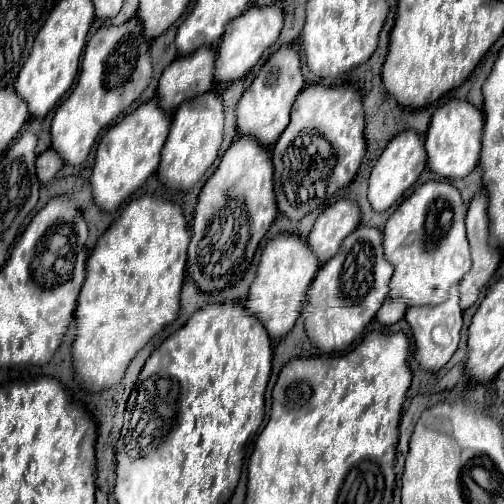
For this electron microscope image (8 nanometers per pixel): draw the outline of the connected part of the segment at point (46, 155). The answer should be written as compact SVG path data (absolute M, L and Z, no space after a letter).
M49 148L47 152L43 152L39 158L37 158L37 178L41 184L47 184L55 178L55 174L63 168L63 160L61 156Z

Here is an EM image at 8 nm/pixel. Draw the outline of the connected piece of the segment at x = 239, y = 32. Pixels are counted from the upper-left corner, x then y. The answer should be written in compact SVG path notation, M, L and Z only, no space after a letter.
M269 4L267 8L251 6L247 12L243 12L239 18L235 18L231 24L227 24L223 40L219 44L215 78L219 82L233 82L233 80L243 78L259 62L263 52L277 40L281 28L283 28L283 10L279 4Z

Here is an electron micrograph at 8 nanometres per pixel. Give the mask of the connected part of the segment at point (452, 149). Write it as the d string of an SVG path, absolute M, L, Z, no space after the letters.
M453 98L445 102L441 108L435 110L429 132L425 136L425 150L427 150L427 164L431 172L447 178L459 180L465 178L479 162L481 154L481 134L483 134L483 112L469 104L467 100Z

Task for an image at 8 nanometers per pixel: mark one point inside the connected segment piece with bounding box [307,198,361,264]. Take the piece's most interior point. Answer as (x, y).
(340, 219)

